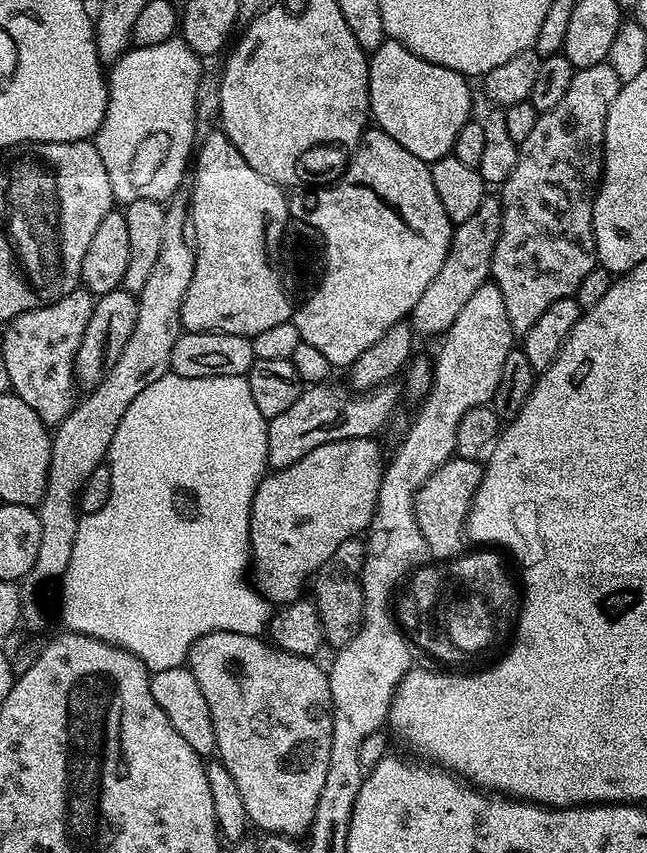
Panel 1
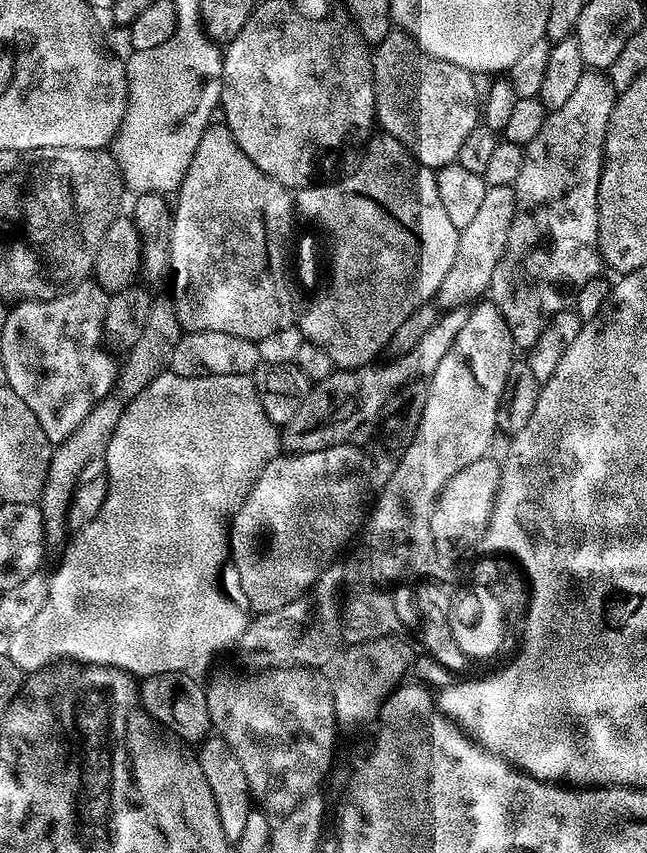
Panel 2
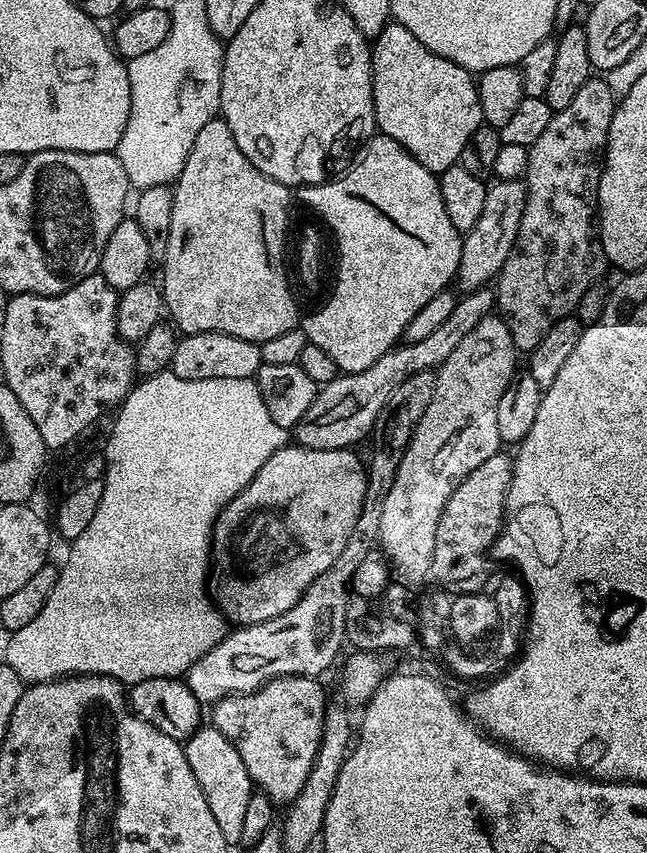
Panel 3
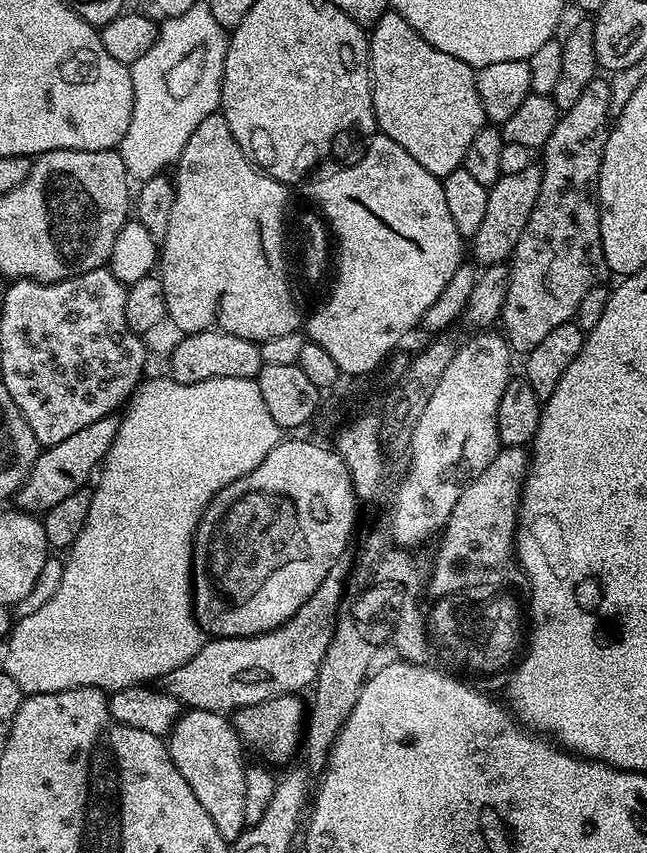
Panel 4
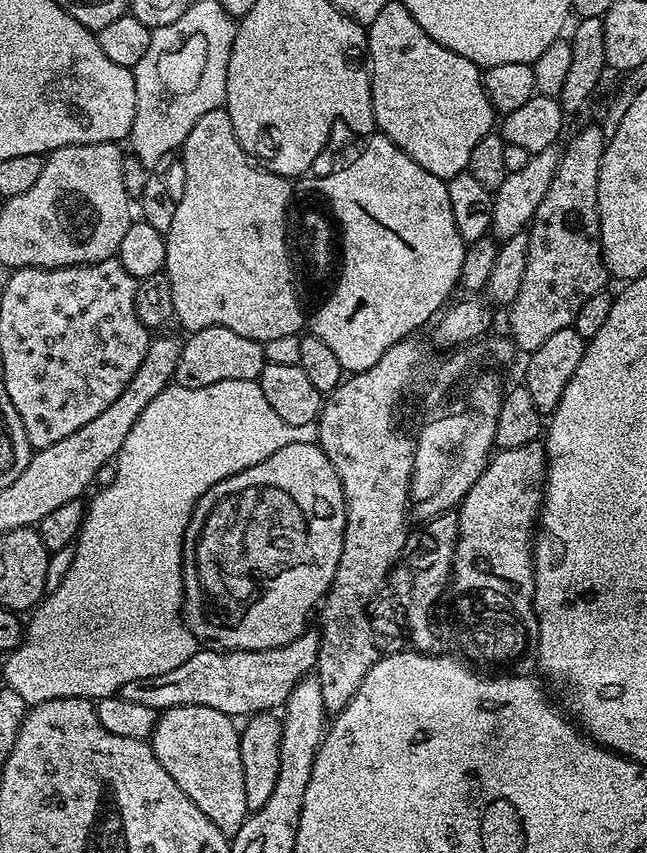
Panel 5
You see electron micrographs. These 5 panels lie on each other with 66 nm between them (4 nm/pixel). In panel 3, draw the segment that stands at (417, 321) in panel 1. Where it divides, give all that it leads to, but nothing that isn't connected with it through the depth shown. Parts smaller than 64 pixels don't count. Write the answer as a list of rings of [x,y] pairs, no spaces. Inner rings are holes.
[[[500,182],[487,185],[482,214],[479,215],[473,228],[463,233],[462,254],[455,283],[461,284],[465,293],[475,292],[477,288],[491,285],[502,270],[506,258],[510,258],[510,250],[516,241],[520,217],[515,211],[504,212],[504,188],[505,185]]]

